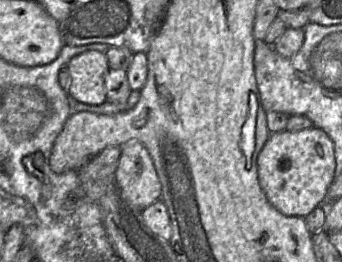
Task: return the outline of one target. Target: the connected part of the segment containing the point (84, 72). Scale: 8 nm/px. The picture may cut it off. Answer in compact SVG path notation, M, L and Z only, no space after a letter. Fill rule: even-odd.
M89 50L74 56L66 66L71 83L68 94L82 103L99 105L107 101L105 86L110 70L105 53Z

